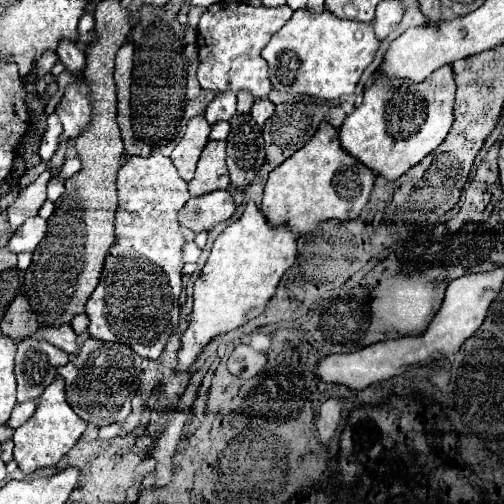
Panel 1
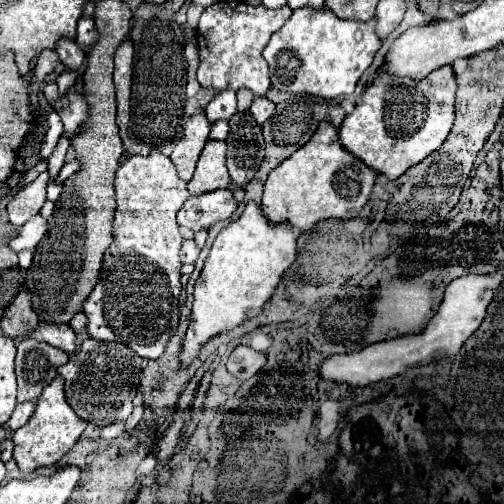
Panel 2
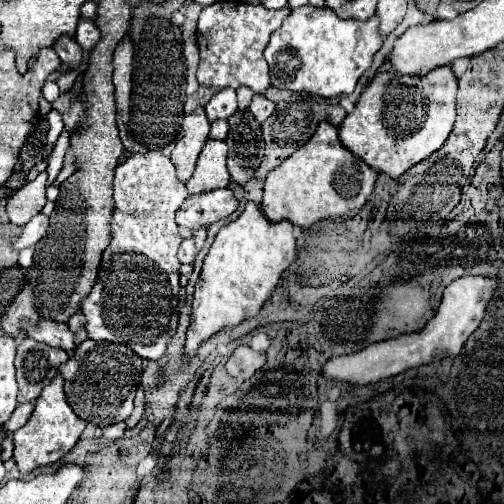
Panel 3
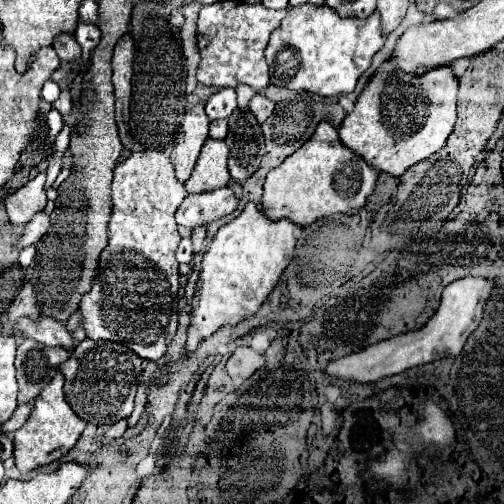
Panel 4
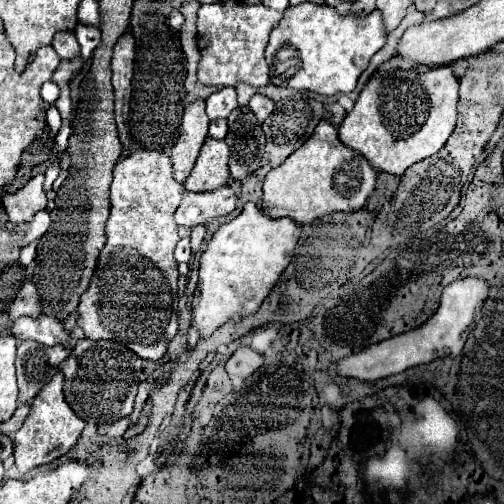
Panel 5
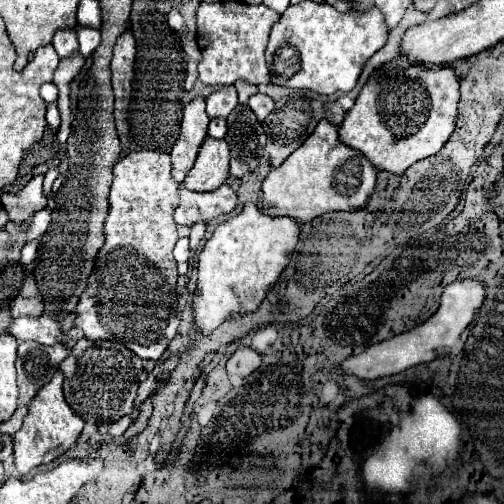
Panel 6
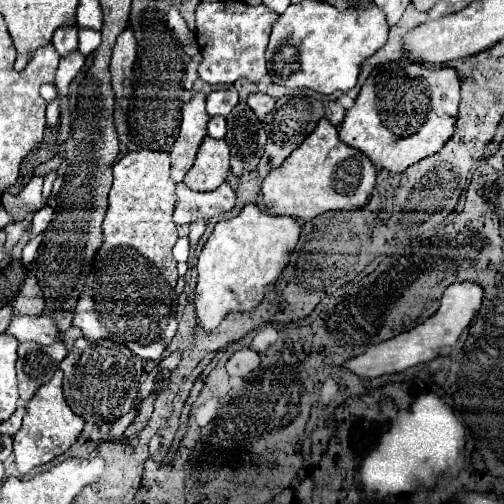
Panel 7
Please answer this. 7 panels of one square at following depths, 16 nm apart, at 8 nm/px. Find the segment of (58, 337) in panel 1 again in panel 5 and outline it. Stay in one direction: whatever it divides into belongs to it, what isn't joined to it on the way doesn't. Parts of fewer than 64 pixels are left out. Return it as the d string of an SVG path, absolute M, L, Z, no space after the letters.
M40 316L38 320L34 318L18 318L12 326L12 334L18 340L36 340L44 346L64 346L70 348L70 332L64 330L62 322L58 322L52 316Z

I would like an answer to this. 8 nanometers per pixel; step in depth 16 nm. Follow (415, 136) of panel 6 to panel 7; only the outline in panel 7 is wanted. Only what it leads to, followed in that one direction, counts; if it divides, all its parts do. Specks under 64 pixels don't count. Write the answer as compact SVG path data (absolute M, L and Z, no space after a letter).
M382 64L372 70L366 84L362 86L356 104L346 112L344 122L338 128L340 140L362 154L366 154L378 170L404 172L414 162L436 154L448 138L454 134L460 102L460 78L454 68L432 68L428 70L422 64L408 64L404 70L396 70L396 64Z

